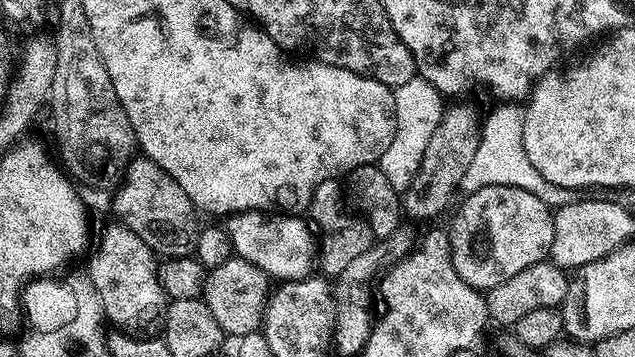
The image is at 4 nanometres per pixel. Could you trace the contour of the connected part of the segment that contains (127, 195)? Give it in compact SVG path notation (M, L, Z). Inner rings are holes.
M134 157L113 196L113 211L117 214L114 216L126 227L130 227L158 256L179 259L192 256L196 252L198 208L193 206L187 193L179 189L179 181L159 169L155 161Z

